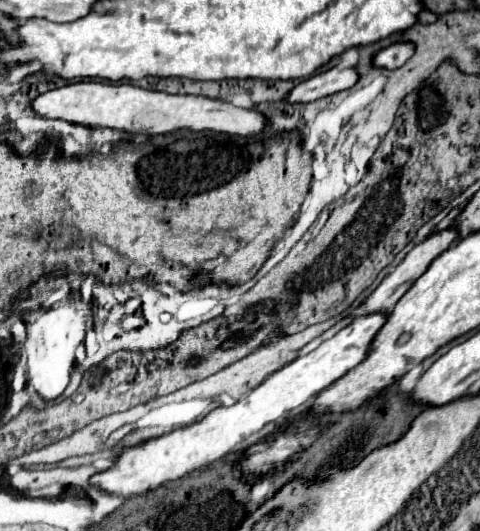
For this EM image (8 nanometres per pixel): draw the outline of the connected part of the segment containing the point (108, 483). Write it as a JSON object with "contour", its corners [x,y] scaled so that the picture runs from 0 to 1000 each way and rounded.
{"contour":[[[775,589],[733,601],[692,638],[667,646],[642,669],[621,672],[596,691],[571,699],[542,729],[533,729],[513,751],[488,759],[483,766],[454,766],[400,800],[363,808],[338,823],[317,823],[283,842],[263,842],[242,861],[229,883],[196,891],[188,898],[188,913],[225,932],[250,932],[267,940],[296,932],[313,921],[325,921],[350,906],[379,902],[396,887],[433,879],[438,872],[492,849],[521,819],[542,815],[550,800],[600,785],[613,770],[646,755],[658,740],[692,725],[729,695],[738,695],[763,672],[771,657],[771,642],[800,608],[804,608],[804,589]]]}

